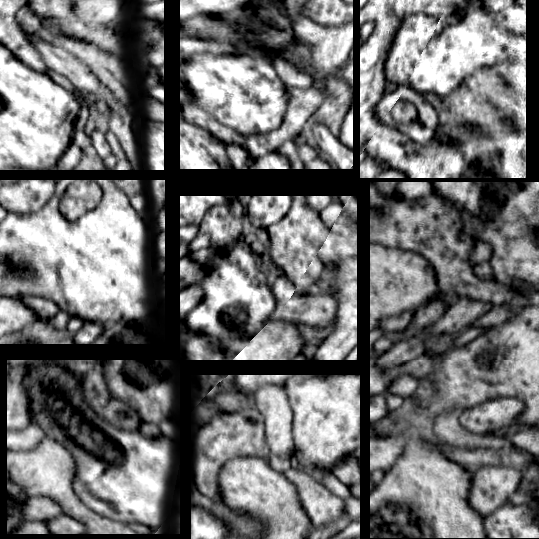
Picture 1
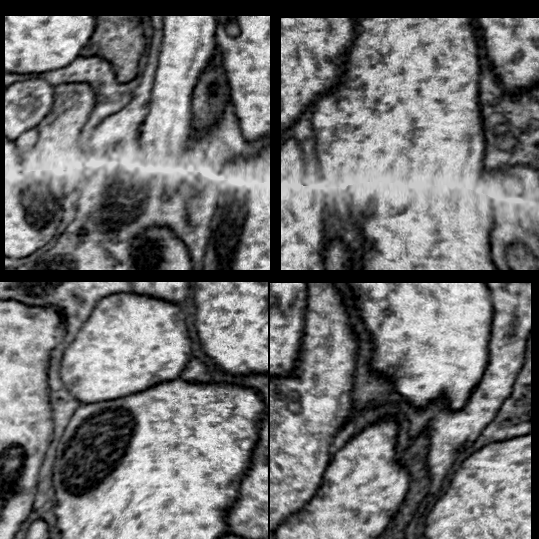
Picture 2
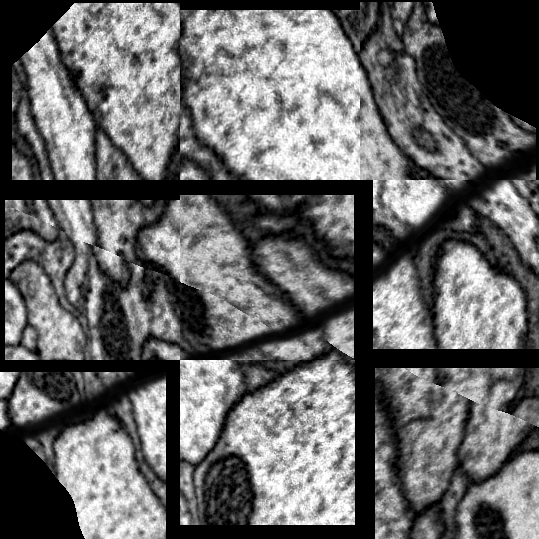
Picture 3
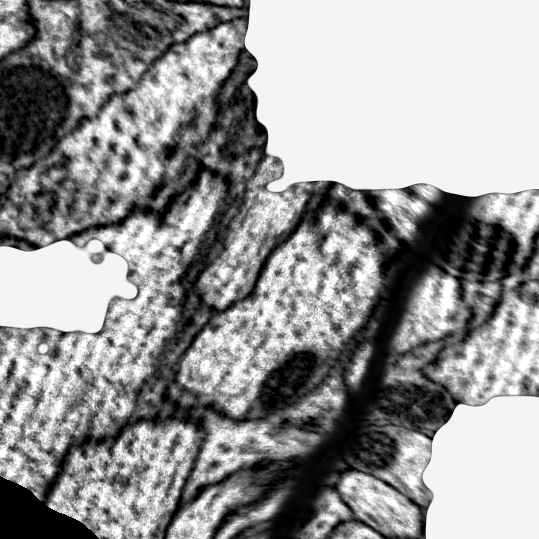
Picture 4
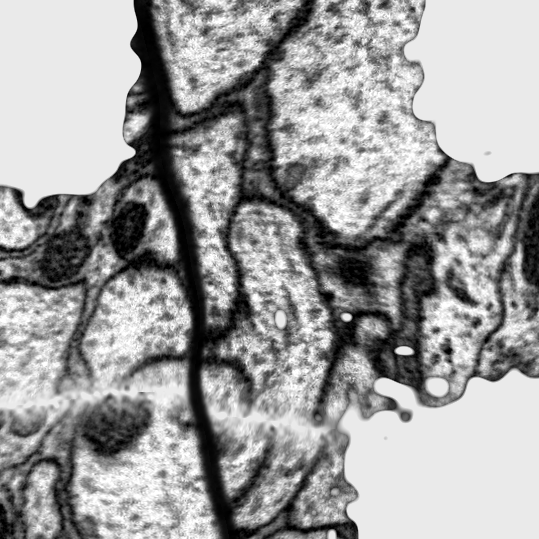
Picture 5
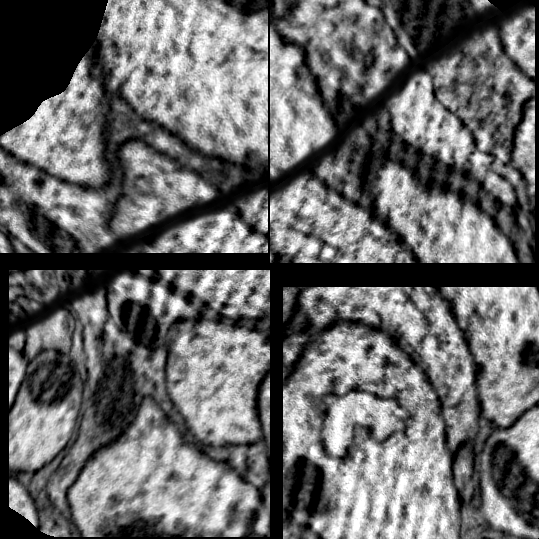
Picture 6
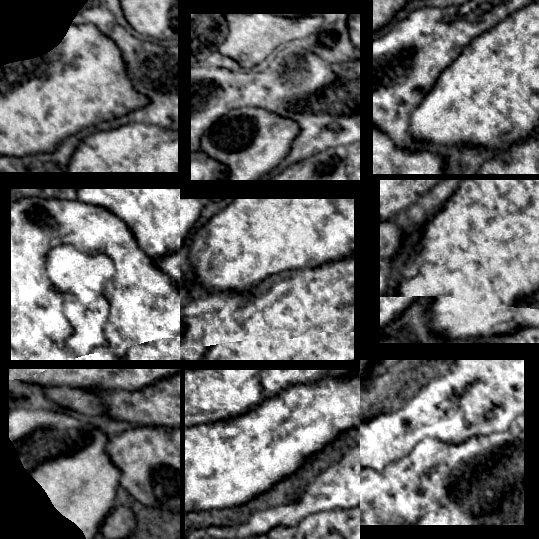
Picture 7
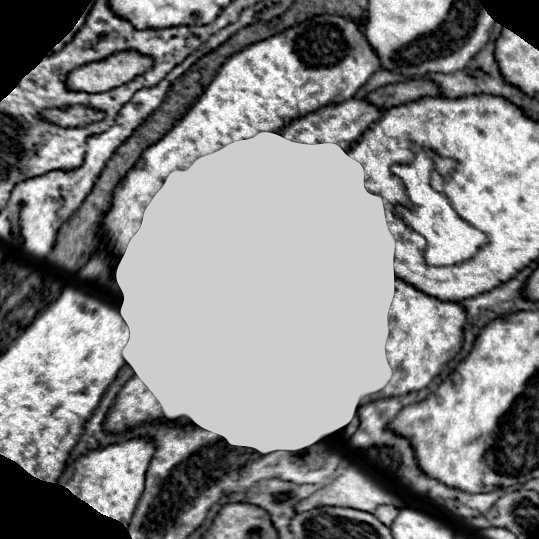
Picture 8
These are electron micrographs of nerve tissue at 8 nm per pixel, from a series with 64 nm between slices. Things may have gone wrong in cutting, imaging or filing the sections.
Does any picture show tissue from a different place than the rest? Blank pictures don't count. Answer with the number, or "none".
1

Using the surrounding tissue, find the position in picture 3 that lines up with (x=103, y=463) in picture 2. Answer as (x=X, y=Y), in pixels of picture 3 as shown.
(x=241, y=512)

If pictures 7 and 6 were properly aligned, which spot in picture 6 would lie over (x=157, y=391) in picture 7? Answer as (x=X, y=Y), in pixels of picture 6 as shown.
(x=439, y=381)

